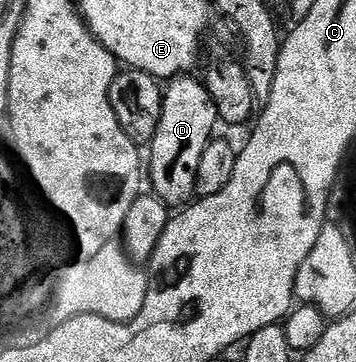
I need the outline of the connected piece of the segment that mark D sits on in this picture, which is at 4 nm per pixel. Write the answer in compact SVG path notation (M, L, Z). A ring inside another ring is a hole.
M179 77L165 84L160 121L148 144L148 183L154 186L153 194L168 208L181 208L195 198L200 157L204 157L206 147L215 134L214 126L219 126L219 123L218 110L205 82L198 80L197 83L194 77Z

